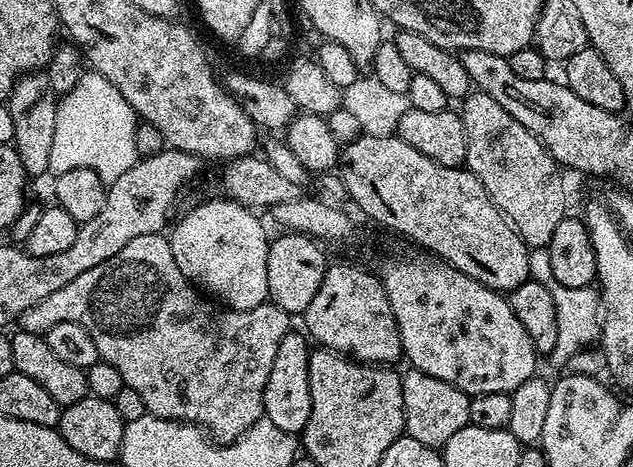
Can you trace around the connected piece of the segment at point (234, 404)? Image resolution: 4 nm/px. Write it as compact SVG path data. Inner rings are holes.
M150 233L137 235L113 259L89 267L73 283L65 283L61 291L45 295L41 303L19 314L17 325L24 333L45 335L57 323L80 324L96 343L99 360L113 363L121 371L123 384L141 395L148 413L167 421L194 423L216 442L226 443L245 435L263 416L265 383L269 371L273 371L277 347L281 347L281 339L292 328L291 321L292 314L270 303L252 309L228 309L208 299L181 275L170 240L163 233Z

